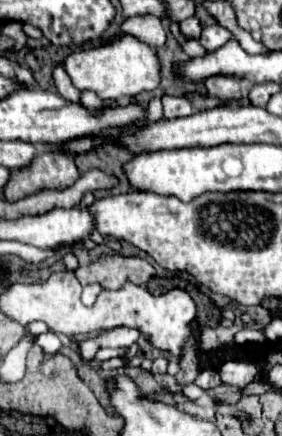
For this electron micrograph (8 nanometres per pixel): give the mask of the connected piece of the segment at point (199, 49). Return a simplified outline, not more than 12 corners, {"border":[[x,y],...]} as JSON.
{"border":[[170,24],[170,30],[178,44],[190,58],[206,56],[208,50],[196,40],[186,40],[178,32],[178,24]]}

